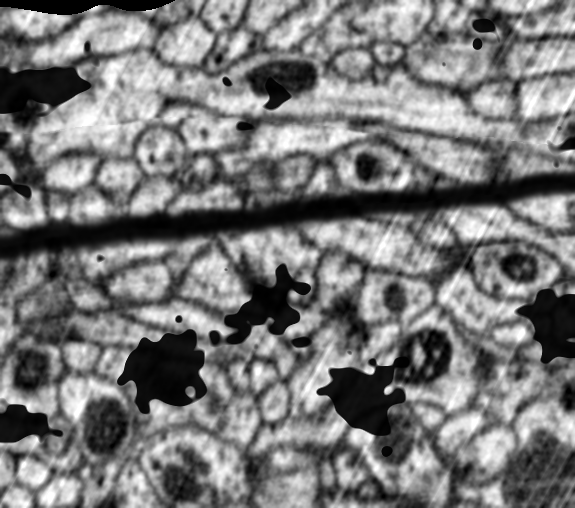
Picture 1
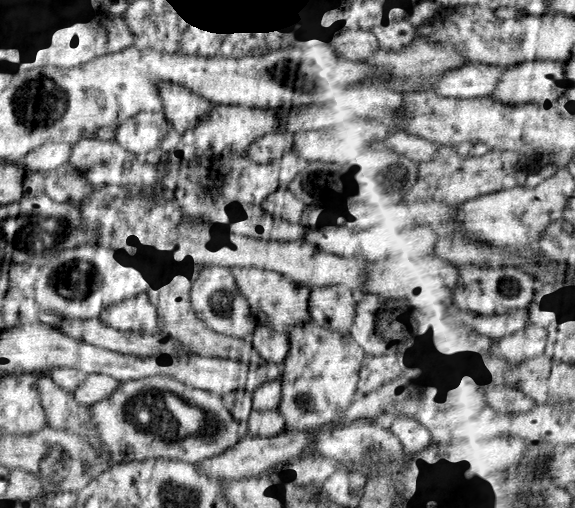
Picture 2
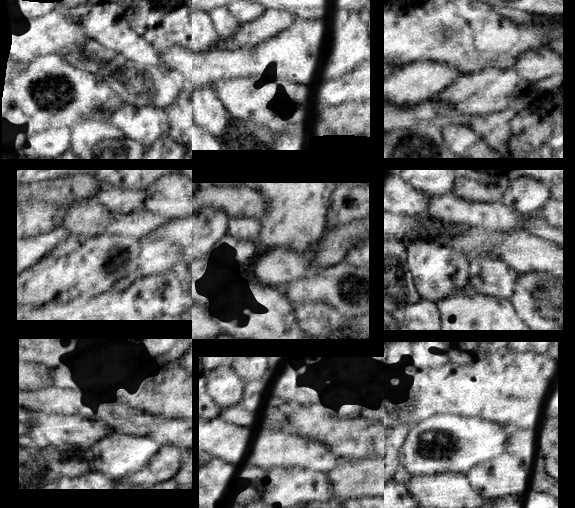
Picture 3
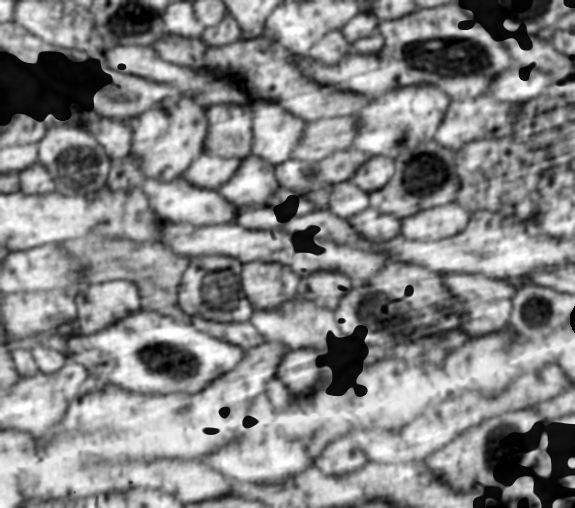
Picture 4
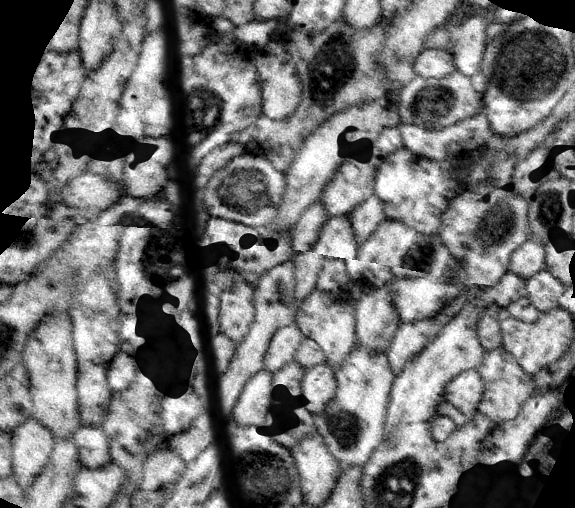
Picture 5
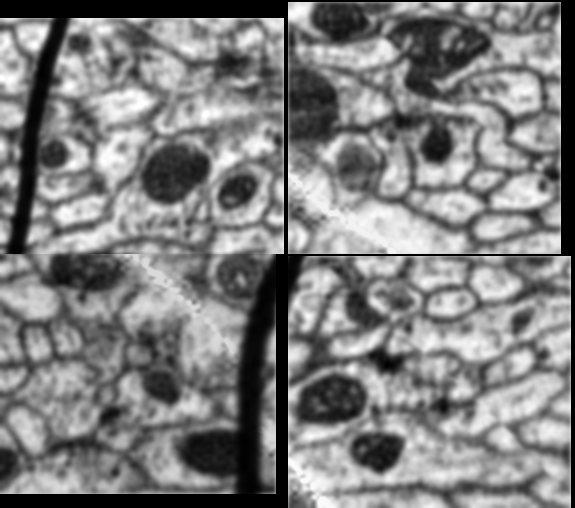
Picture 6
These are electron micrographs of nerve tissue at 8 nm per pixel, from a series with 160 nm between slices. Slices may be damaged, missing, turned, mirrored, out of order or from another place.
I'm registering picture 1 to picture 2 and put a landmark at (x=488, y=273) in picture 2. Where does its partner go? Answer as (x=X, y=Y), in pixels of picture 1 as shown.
(x=500, y=253)

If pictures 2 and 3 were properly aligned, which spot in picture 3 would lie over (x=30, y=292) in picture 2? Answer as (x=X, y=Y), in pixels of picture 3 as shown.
(x=407, y=459)

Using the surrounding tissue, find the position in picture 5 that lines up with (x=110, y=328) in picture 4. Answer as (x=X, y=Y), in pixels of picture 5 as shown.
(x=261, y=73)

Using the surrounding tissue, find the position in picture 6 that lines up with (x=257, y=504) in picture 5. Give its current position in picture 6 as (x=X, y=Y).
(x=194, y=165)

